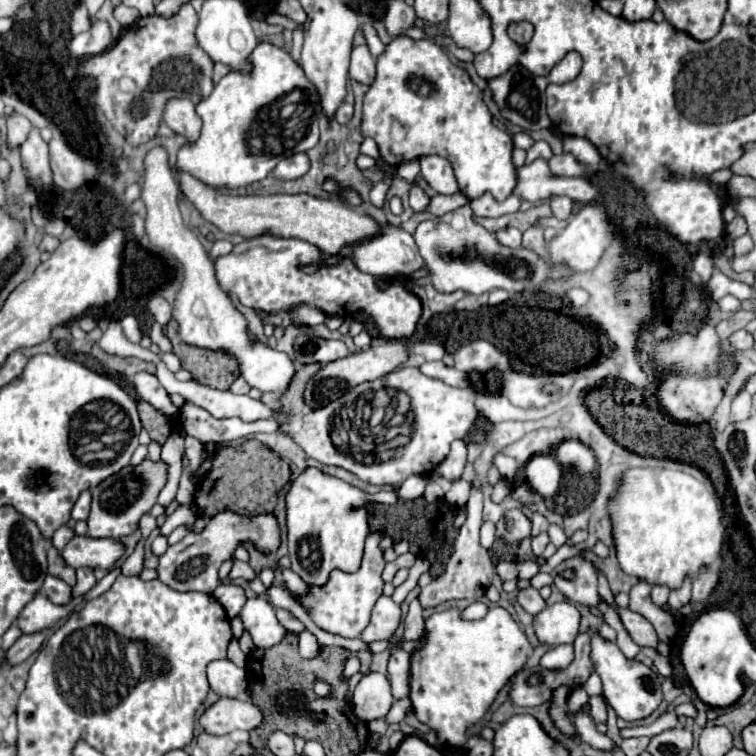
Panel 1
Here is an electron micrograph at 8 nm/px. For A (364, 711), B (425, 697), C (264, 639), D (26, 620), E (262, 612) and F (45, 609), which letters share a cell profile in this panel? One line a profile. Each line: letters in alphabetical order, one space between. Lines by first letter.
A
B
C E
D F

